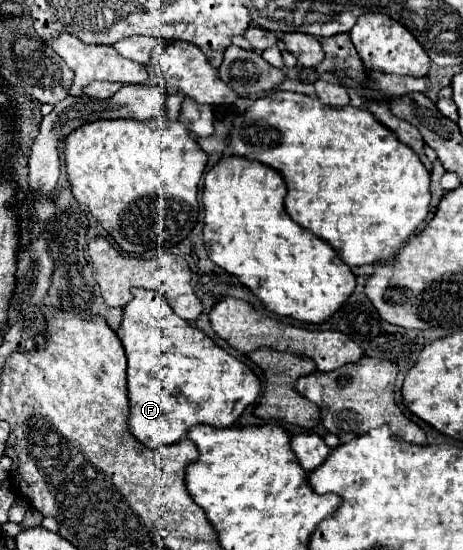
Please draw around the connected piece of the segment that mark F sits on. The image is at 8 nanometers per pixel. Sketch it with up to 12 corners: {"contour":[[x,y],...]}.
{"contour":[[133,288],[117,336],[129,434],[147,448],[227,428],[259,378]]}

